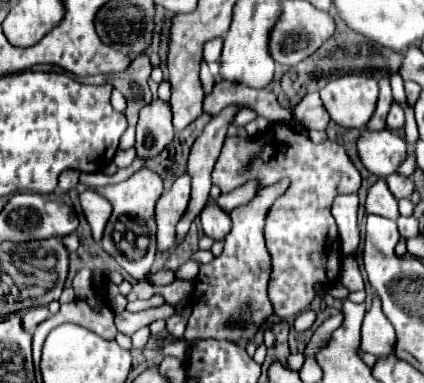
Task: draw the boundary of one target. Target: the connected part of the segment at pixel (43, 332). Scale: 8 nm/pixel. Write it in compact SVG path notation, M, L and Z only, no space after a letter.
M74 300L74 302L62 304L58 314L40 322L36 326L36 330L32 332L32 352L34 352L34 364L36 366L40 362L40 352L42 352L42 344L46 340L46 336L50 334L50 330L54 330L56 326L60 326L64 322L80 324L80 326L96 332L104 340L114 340L118 334L116 326L114 326L114 312L104 300L100 302L98 308L90 306L86 300Z

